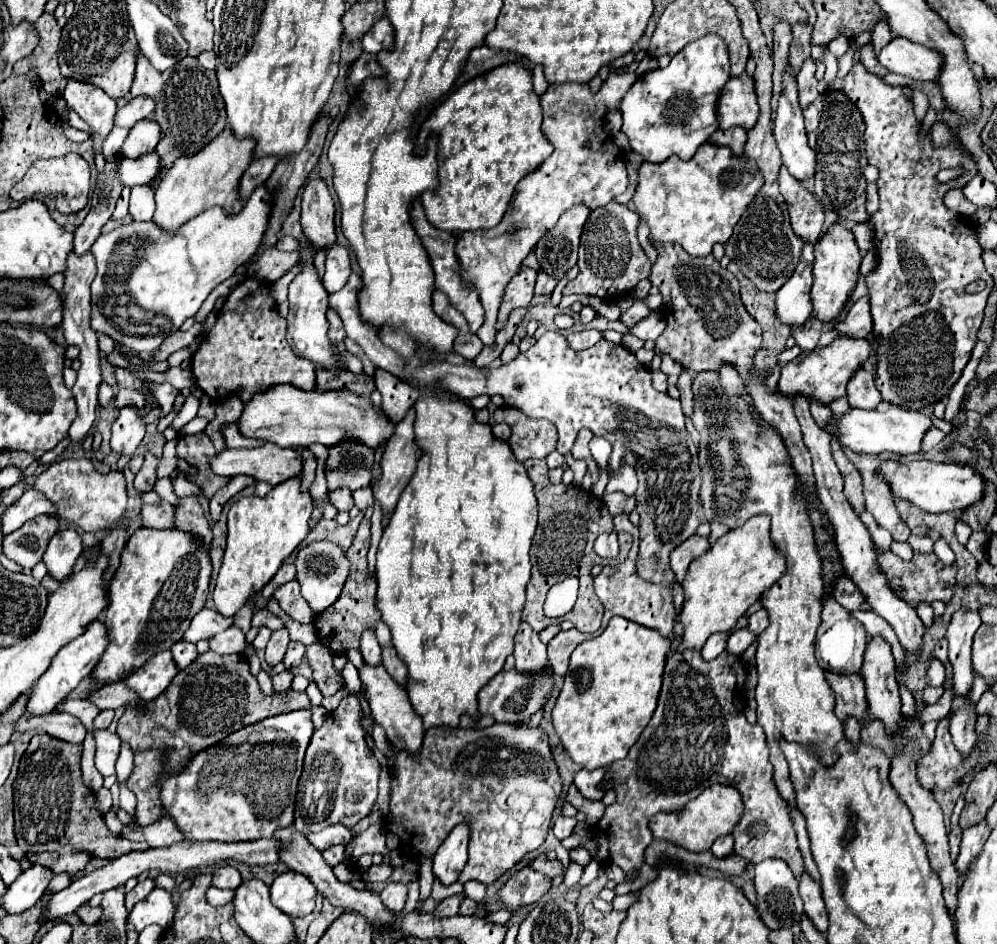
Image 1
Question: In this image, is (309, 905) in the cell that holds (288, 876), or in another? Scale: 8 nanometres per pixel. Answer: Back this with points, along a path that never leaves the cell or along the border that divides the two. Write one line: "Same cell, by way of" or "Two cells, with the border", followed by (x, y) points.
Same cell, by way of (293, 893)

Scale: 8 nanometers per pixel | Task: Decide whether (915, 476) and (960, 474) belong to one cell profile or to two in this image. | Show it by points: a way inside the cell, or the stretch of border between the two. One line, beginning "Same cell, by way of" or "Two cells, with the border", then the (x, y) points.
Same cell, by way of (917, 478), (936, 480)

